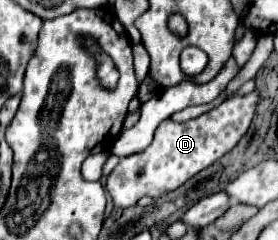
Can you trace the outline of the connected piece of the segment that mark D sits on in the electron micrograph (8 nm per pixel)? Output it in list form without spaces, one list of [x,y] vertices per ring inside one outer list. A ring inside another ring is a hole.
[[[253,91],[245,97],[233,97],[219,107],[203,113],[201,117],[185,123],[173,123],[171,119],[165,119],[155,129],[153,143],[145,151],[121,159],[113,173],[107,177],[107,191],[113,199],[113,205],[125,209],[135,205],[143,195],[165,195],[169,191],[175,191],[201,169],[209,167],[213,161],[217,161],[237,145],[253,119],[255,103],[257,93]]]

